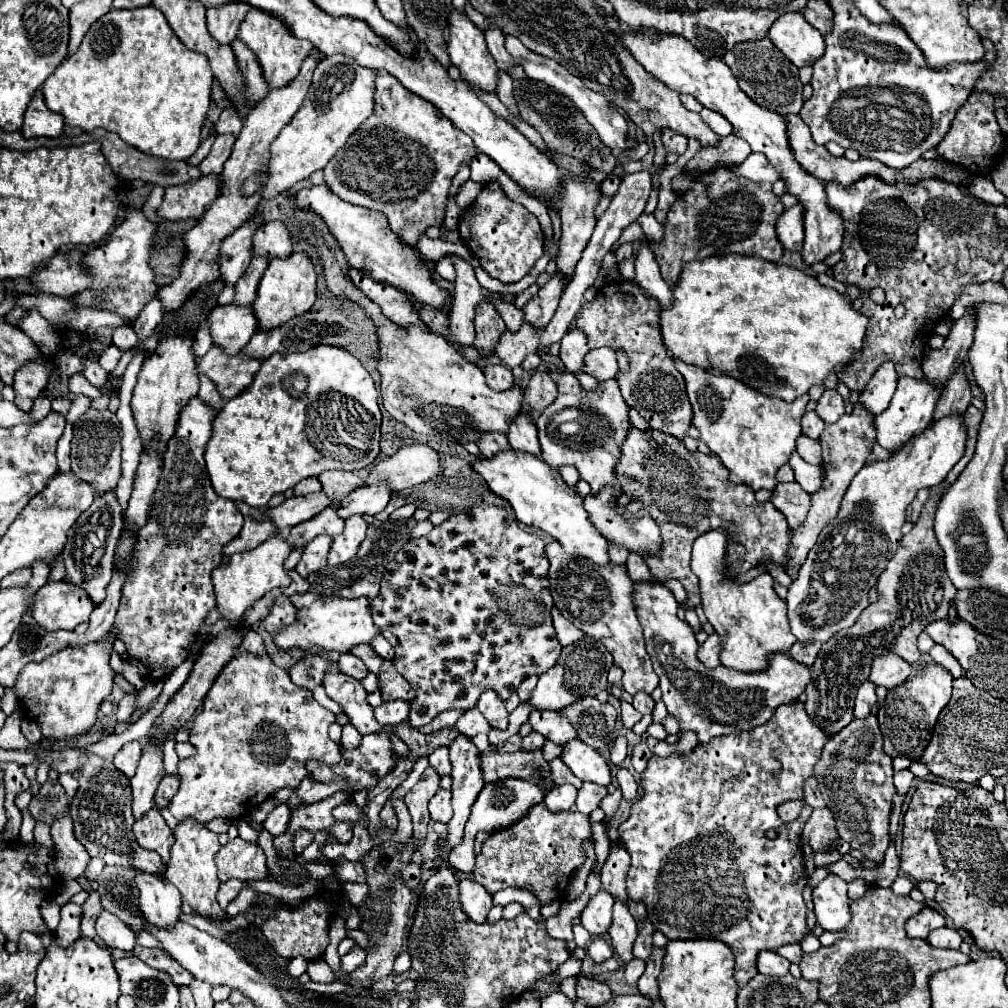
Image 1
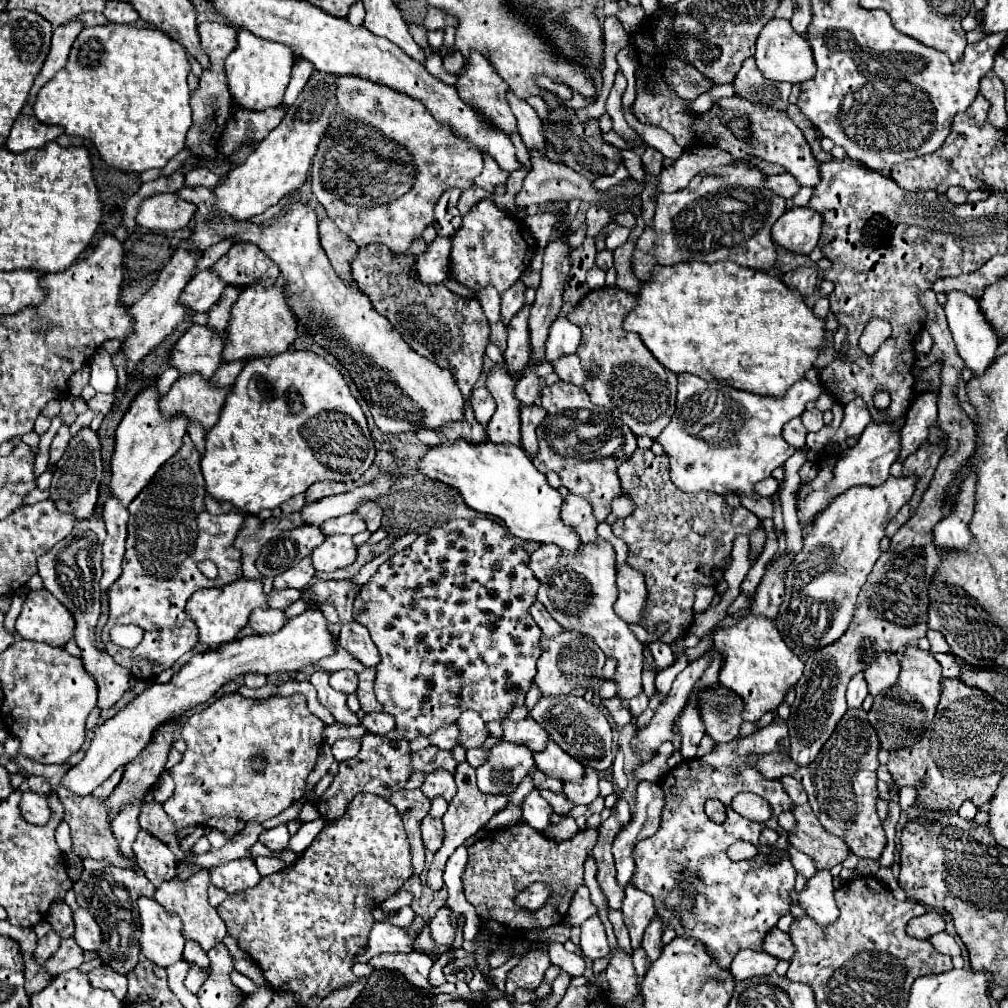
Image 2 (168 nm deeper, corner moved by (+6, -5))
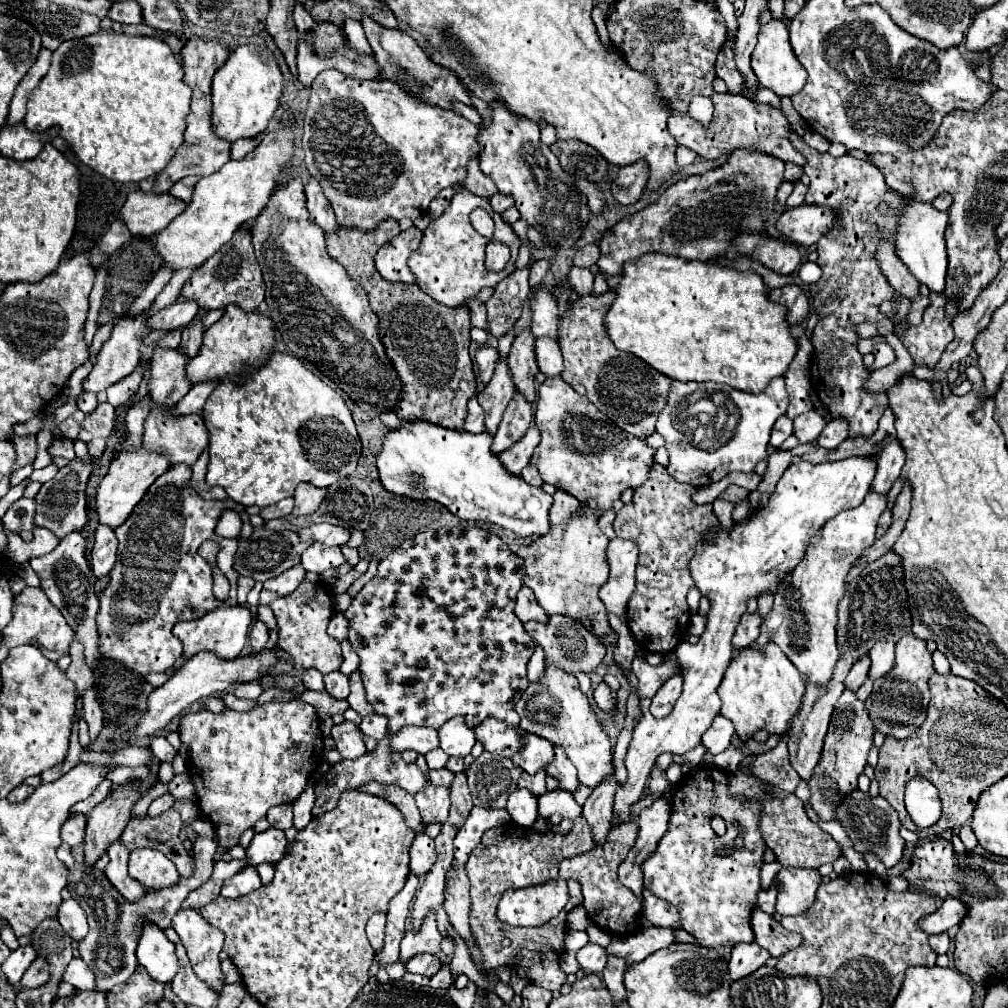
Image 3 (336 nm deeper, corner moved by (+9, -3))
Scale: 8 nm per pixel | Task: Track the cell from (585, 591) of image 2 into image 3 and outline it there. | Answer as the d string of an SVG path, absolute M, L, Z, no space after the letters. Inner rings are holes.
M593 499L581 501L579 509L571 515L569 521L551 525L547 535L537 537L531 545L523 545L515 555L525 563L523 583L537 595L539 605L547 615L567 615L591 629L595 637L607 635L613 629L607 623L607 611L597 593L607 581L607 561L605 549L609 539L597 527L599 507Z

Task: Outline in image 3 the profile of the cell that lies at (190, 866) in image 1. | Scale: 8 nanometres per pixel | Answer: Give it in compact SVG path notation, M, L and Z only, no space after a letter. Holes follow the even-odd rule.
M181 909L175 915L173 929L187 949L187 957L195 975L207 983L213 991L221 993L225 977L221 973L219 953L223 949L223 933L209 925L199 911Z

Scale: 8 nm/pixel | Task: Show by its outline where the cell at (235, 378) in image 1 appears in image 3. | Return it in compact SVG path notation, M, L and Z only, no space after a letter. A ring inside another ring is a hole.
M153 405L147 421L145 421L145 433L143 433L143 449L151 453L163 453L169 457L169 465L193 465L199 457L199 453L207 447L207 429L203 425L201 415L187 415L187 417L175 417L169 413L171 407L157 407Z

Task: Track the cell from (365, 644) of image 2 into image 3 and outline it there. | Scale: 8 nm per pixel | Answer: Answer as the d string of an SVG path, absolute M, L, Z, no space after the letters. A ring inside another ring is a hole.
M343 641L341 649L343 649L343 663L341 663L339 671L341 671L343 675L349 675L349 673L353 673L353 671L359 667L359 661L357 661L359 657L355 657L355 653L353 653L353 649L351 649L351 643L347 643L347 641Z

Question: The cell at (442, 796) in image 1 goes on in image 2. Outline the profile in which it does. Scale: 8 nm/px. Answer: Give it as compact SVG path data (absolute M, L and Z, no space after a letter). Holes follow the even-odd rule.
M426 815L422 819L422 841L424 841L424 847L428 851L436 853L438 847L442 845L442 835L444 835L442 819L434 819L432 815Z

